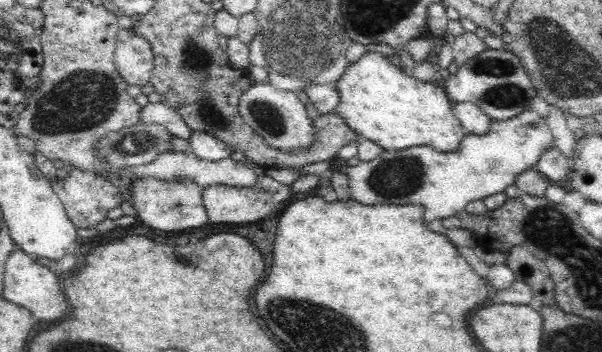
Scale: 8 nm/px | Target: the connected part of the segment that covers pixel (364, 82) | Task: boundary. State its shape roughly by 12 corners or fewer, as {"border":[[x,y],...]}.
{"border":[[383,53],[333,83],[335,112],[385,150],[455,152],[453,102]]}

